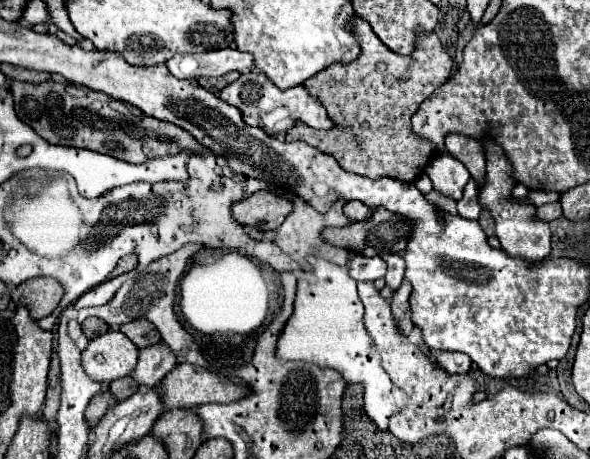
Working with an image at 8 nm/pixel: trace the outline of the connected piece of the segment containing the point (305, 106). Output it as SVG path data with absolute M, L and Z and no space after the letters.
M252 71L248 75L240 75L238 81L234 81L232 85L228 85L220 91L220 97L222 97L222 101L240 109L246 125L260 127L266 131L266 135L288 133L298 121L306 123L312 129L332 129L336 125L334 121L328 119L328 113L322 107L322 103L318 101L318 97L312 97L310 93L306 93L306 87L298 85L298 87L282 91L264 73Z

